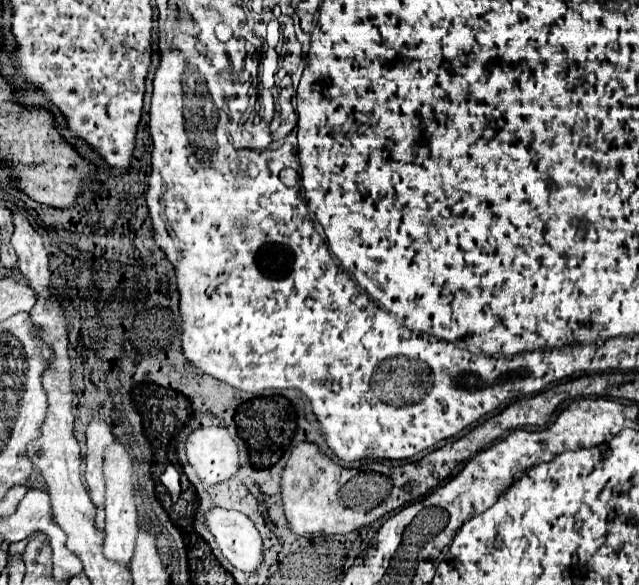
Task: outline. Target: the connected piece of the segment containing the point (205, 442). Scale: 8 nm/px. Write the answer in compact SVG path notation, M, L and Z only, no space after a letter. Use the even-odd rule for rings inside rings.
M204 427L186 437L188 461L206 485L218 485L238 475L240 451L224 427Z

